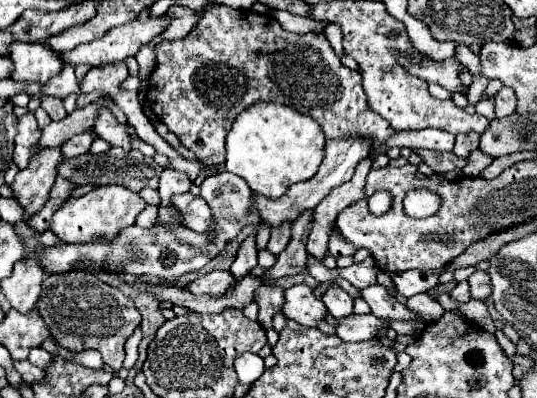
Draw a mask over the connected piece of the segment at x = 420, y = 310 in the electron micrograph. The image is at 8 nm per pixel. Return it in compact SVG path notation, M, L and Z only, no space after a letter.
M422 293L422 295L412 295L410 299L408 299L408 305L410 305L410 309L412 311L416 311L424 321L436 321L436 319L440 319L442 315L444 315L444 309L442 309L442 305L438 303L438 301L434 301L434 299L430 299L426 293Z

